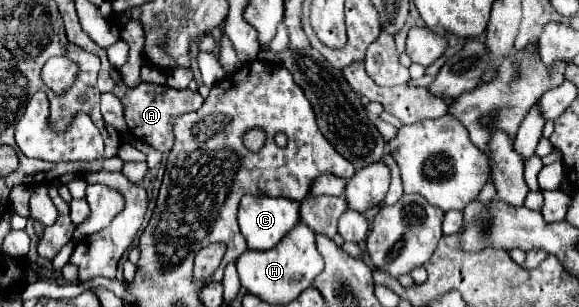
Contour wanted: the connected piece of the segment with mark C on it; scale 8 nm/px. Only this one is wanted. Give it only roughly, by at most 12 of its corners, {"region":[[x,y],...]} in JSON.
{"region":[[246,195],[248,249],[272,249],[300,221],[300,203]]}

